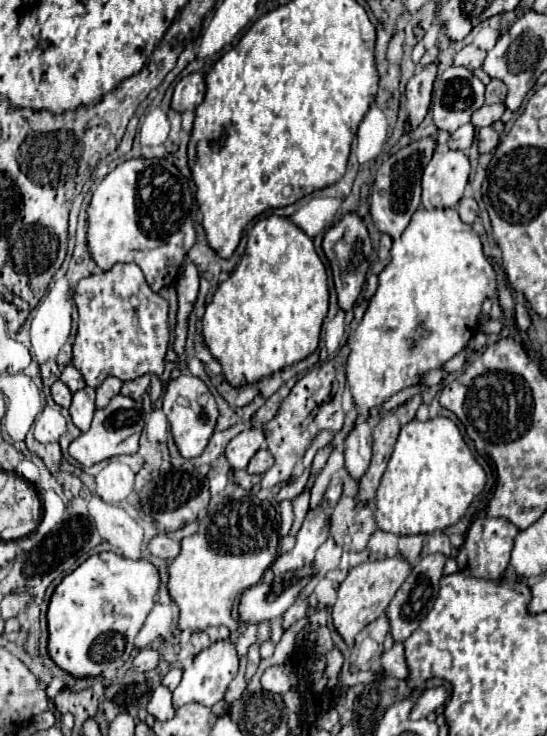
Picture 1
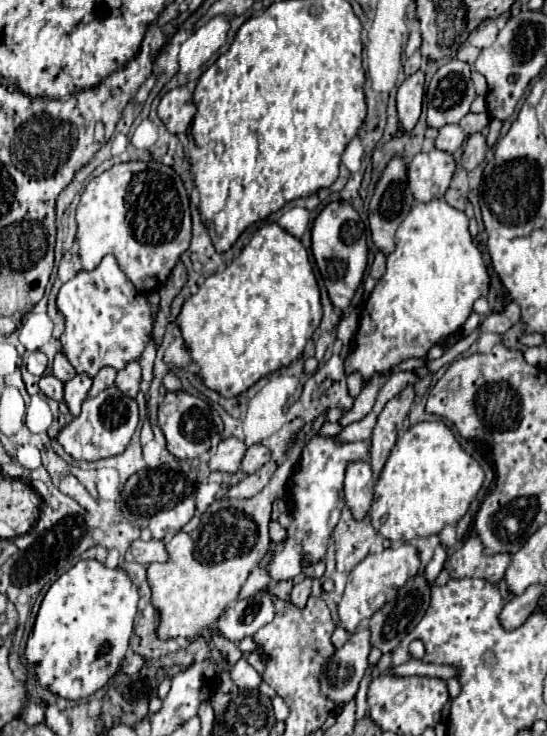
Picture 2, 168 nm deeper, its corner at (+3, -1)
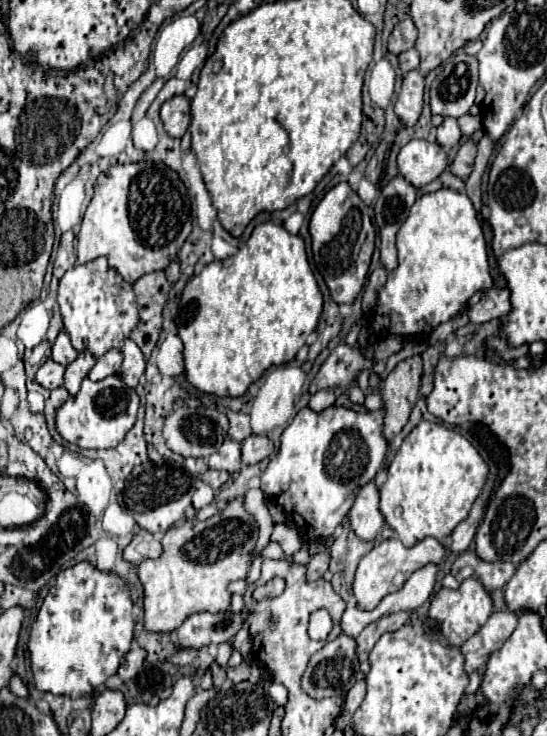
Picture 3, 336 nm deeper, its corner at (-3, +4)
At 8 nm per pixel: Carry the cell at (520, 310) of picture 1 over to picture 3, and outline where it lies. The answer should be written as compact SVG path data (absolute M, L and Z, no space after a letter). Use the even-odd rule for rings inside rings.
M488 289L484 297L468 309L468 317L474 325L482 325L492 319L506 317L510 311L512 311L512 303L508 289Z

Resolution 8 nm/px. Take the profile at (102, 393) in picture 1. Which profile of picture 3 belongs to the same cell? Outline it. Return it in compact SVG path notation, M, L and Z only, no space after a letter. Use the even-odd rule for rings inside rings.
M110 349L106 355L102 355L96 365L90 371L90 379L92 381L102 381L108 375L118 375L120 373L120 365L122 365L122 353L118 349Z

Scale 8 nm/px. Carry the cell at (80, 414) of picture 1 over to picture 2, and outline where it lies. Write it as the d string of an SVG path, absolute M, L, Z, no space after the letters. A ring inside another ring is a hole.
M84 372L76 374L72 380L68 380L64 384L64 402L66 402L72 416L78 416L78 410L80 410L84 398L88 396L90 386L92 386L92 378Z

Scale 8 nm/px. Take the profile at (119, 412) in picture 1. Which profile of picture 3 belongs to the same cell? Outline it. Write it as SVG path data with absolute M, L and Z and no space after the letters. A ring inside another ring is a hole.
M110 375L102 381L82 381L82 389L76 397L70 397L56 411L56 427L64 441L78 445L80 449L110 449L124 441L126 433L134 425L138 411L138 395L132 387L124 385L118 375Z

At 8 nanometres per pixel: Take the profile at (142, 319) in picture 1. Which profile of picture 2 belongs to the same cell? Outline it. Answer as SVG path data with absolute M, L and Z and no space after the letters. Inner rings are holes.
M104 256L94 270L80 270L62 284L56 306L64 316L64 332L60 336L62 352L76 372L86 372L90 376L98 374L104 366L122 370L126 362L138 360L138 354L142 354L154 330L146 294L134 290L132 282L118 270L114 256Z

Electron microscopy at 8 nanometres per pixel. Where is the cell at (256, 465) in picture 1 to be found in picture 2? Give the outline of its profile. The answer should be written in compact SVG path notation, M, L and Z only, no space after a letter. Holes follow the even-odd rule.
M254 444L254 446L250 446L246 450L246 454L242 458L242 468L240 470L244 474L252 474L252 472L260 470L268 460L270 460L270 450L266 446L262 446L262 444Z

